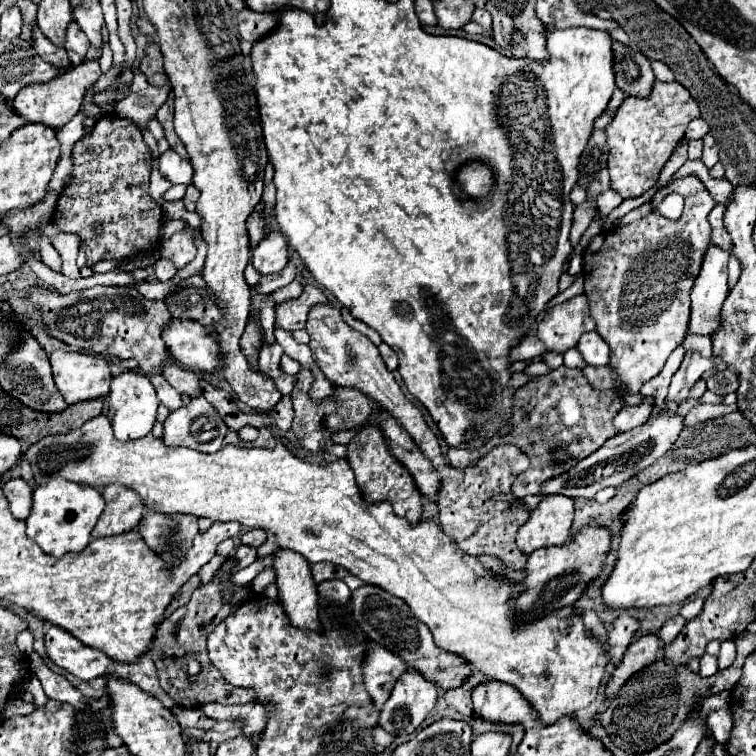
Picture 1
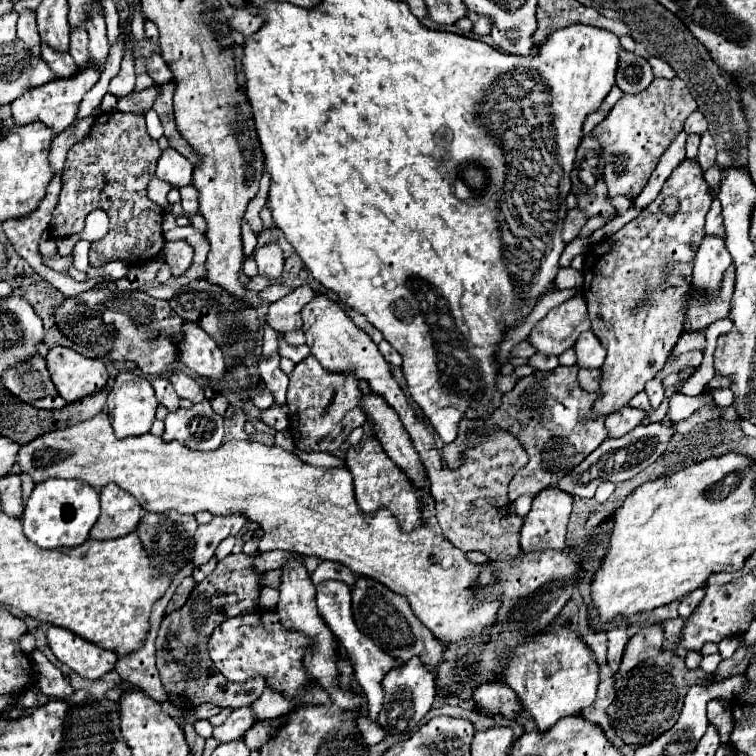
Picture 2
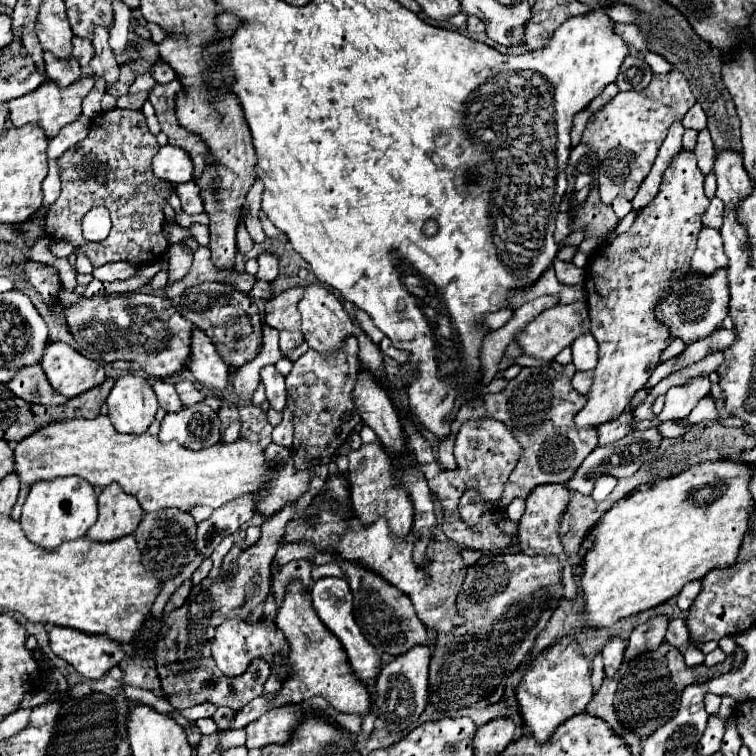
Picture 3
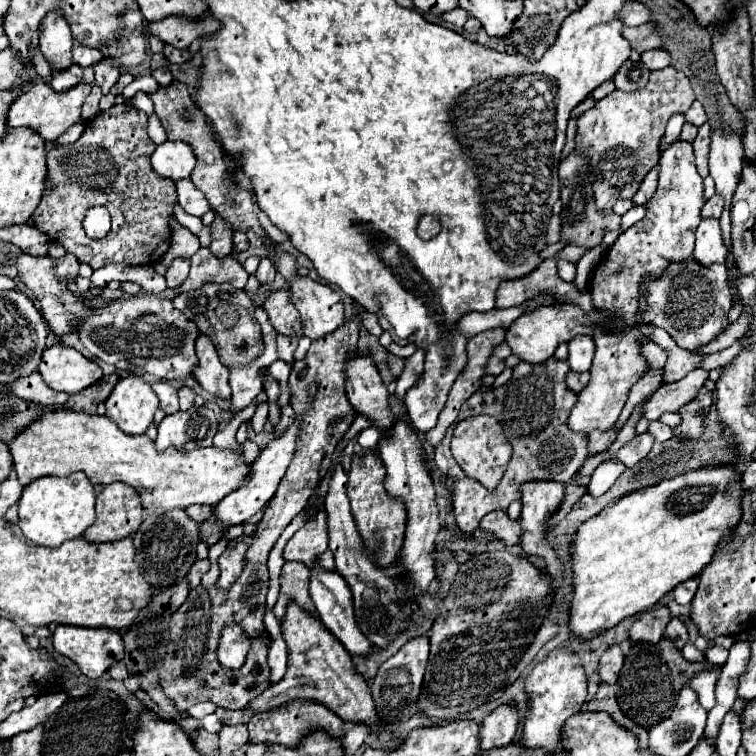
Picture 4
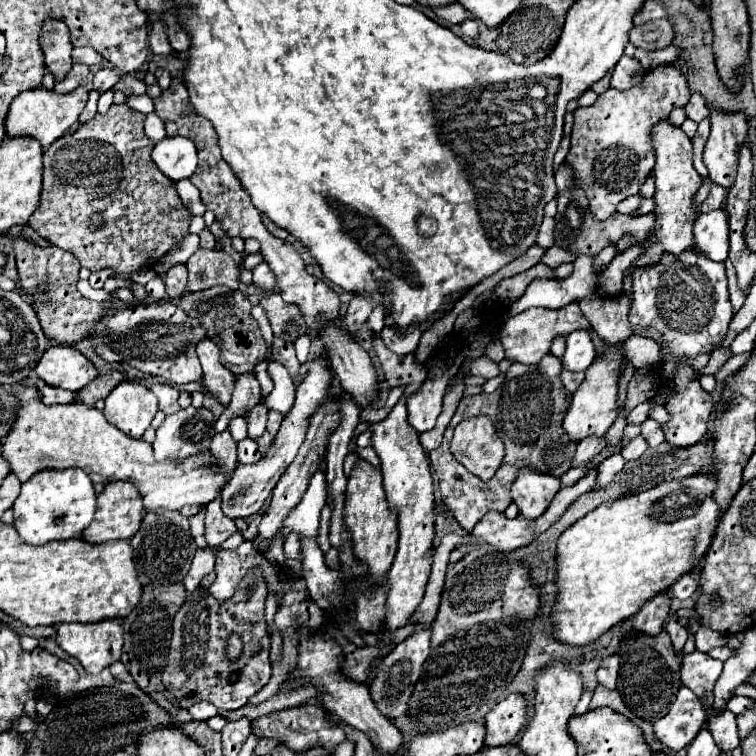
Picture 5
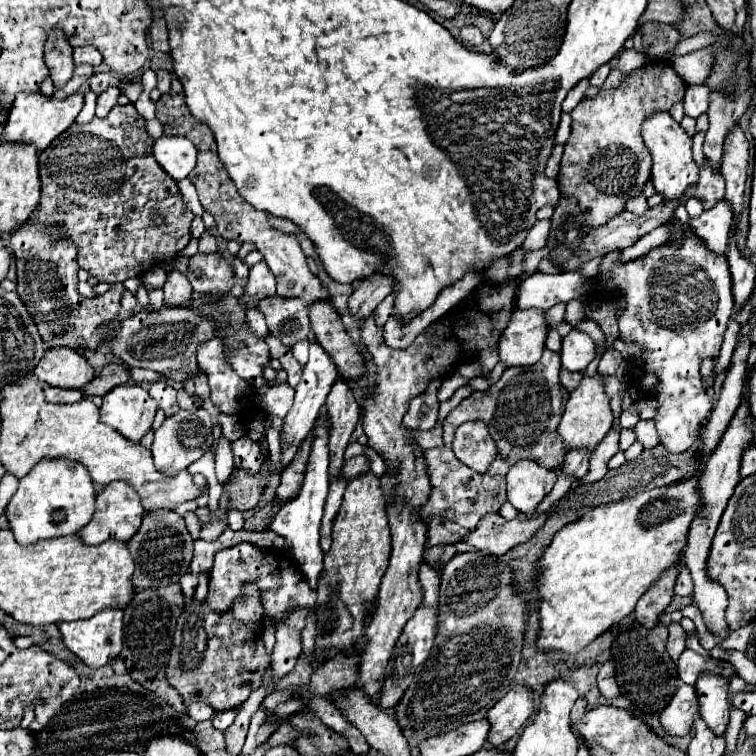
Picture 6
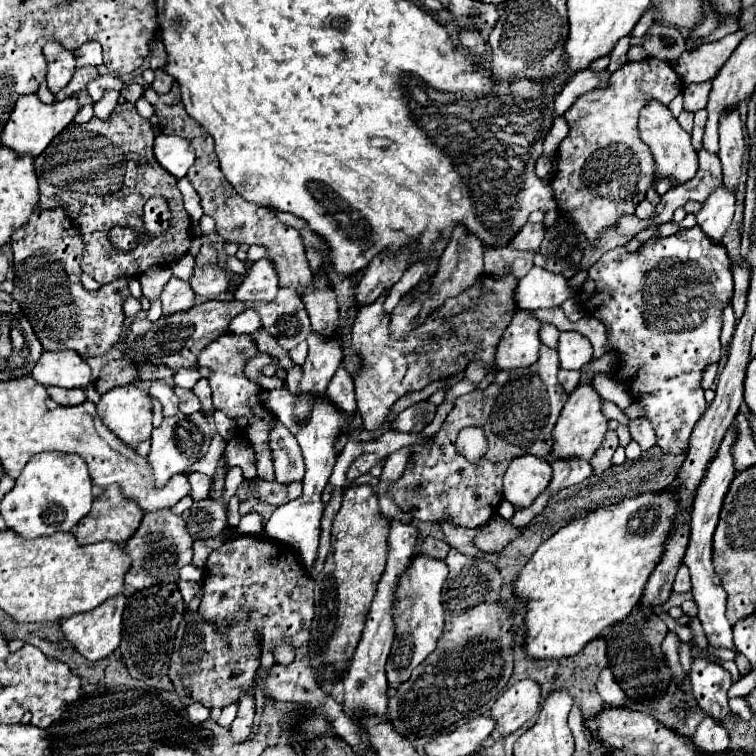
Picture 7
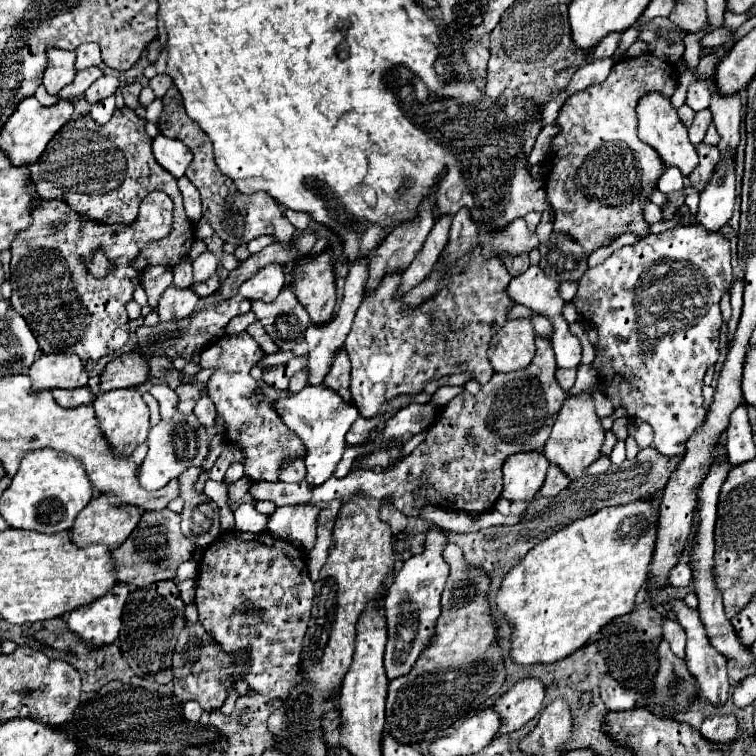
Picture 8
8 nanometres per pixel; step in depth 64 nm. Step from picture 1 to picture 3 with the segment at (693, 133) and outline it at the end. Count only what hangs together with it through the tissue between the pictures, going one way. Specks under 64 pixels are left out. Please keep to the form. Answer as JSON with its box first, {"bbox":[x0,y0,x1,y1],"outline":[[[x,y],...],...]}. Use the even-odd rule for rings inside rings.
{"bbox":[682,106,706,132],"outline":[[[700,106],[690,108],[688,114],[684,116],[682,124],[684,124],[684,128],[692,128],[692,130],[698,130],[698,132],[704,130],[706,128],[706,114],[704,114],[704,110]]]}

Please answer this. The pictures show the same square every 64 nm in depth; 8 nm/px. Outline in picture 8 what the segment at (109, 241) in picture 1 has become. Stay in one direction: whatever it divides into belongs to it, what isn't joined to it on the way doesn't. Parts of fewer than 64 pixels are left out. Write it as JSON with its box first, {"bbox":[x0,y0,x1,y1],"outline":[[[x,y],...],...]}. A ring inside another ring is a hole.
{"bbox":[30,106,194,278],"outline":[[[128,106],[114,110],[106,124],[94,124],[90,116],[70,120],[30,166],[38,198],[68,202],[76,214],[100,224],[132,224],[146,194],[152,190],[168,194],[174,202],[174,232],[141,249],[132,262],[138,272],[156,264],[170,268],[176,266],[184,256],[188,256],[194,242],[194,226],[184,212],[176,178],[152,156],[152,138],[146,134],[144,126],[146,120],[138,118]],[[94,252],[92,254],[92,258],[88,260],[88,266],[86,266],[86,270],[90,272],[90,274],[94,274],[94,278],[102,278],[102,276],[106,276],[108,274],[108,270],[110,270],[110,260],[106,258],[106,254],[104,252]]]}

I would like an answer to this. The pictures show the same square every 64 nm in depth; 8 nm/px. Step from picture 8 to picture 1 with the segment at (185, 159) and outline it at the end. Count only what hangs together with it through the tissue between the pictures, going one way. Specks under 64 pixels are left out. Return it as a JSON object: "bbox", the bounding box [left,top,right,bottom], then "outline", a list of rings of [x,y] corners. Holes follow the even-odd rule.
{"bbox":[158,150,194,184],"outline":[[[166,150],[164,154],[160,154],[158,158],[160,162],[160,174],[172,182],[172,184],[192,184],[192,174],[194,174],[194,168],[188,160],[180,158],[174,150]]]}

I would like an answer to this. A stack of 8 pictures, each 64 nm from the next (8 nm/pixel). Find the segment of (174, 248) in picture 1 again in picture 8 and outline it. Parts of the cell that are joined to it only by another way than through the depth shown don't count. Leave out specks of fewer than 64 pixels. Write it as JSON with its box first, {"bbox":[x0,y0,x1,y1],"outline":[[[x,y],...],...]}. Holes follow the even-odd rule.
{"bbox":[158,284,198,322],"outline":[[[170,284],[158,302],[158,314],[160,322],[168,322],[170,318],[184,318],[194,310],[198,304],[198,296],[192,292],[192,288],[178,288],[176,284]]]}

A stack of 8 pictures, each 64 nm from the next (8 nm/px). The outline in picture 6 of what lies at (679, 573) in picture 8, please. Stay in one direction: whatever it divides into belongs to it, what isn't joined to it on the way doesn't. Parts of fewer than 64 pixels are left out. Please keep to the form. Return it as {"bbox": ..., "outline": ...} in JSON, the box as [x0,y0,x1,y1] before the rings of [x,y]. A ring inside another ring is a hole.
{"bbox":[674,566,692,596],"outline":[[[686,566],[680,568],[680,574],[678,574],[678,580],[676,580],[676,588],[674,588],[674,594],[679,596],[690,596],[692,594],[692,578],[690,572],[686,570]]]}

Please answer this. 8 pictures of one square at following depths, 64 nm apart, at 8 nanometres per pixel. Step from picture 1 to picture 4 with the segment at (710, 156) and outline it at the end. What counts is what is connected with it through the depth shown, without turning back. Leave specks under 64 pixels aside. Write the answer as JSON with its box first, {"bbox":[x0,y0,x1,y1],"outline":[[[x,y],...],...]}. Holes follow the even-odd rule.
{"bbox":[694,124,710,178],"outline":[[[704,124],[698,128],[698,136],[694,140],[694,154],[696,154],[696,166],[698,166],[698,172],[702,178],[708,176],[708,150],[710,150],[710,126]]]}

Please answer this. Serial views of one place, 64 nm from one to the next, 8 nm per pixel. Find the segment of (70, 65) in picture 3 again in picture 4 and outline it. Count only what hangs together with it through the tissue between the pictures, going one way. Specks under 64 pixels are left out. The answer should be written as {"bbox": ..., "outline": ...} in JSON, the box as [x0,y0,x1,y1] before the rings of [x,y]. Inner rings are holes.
{"bbox":[50,64,82,92],"outline":[[[72,64],[68,66],[66,70],[60,70],[56,66],[50,68],[50,74],[52,74],[52,88],[58,90],[58,92],[64,92],[64,90],[70,90],[72,86],[80,84],[82,82],[82,68],[78,64]]]}

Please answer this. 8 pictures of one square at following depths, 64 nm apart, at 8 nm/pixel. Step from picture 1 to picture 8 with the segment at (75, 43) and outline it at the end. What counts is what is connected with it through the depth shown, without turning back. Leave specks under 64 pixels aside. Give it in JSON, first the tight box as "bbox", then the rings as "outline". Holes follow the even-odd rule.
{"bbox":[76,44,102,70],"outline":[[[82,44],[78,50],[76,50],[76,70],[82,70],[82,68],[90,68],[90,66],[100,66],[102,64],[102,58],[100,58],[100,46],[98,44]]]}

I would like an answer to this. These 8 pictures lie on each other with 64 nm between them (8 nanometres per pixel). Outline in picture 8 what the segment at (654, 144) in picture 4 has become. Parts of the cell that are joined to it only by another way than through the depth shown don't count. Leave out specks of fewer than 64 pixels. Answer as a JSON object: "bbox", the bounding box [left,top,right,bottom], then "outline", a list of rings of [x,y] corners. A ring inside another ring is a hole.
{"bbox":[546,52,678,254],"outline":[[[646,52],[642,58],[620,60],[602,84],[568,98],[558,114],[562,132],[552,140],[550,172],[546,174],[546,194],[554,208],[554,232],[576,238],[586,254],[594,252],[606,238],[624,232],[648,234],[648,222],[642,220],[642,206],[656,190],[664,168],[658,154],[636,134],[636,106],[642,94],[660,92],[660,88],[678,88],[678,70],[674,64]]]}

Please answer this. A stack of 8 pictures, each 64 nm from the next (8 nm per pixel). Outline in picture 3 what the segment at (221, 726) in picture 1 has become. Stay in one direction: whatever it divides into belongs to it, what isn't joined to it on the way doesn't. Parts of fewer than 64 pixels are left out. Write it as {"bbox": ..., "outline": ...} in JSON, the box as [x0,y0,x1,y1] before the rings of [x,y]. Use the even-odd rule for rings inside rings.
{"bbox":[226,580,372,730],"outline":[[[294,580],[286,588],[286,596],[276,614],[276,624],[290,642],[290,662],[294,666],[294,674],[290,674],[290,678],[282,684],[282,690],[274,702],[268,702],[264,696],[256,698],[254,702],[248,702],[244,708],[240,708],[236,712],[232,724],[226,730],[246,728],[250,722],[258,720],[264,712],[268,712],[276,706],[282,706],[284,702],[302,702],[312,696],[324,696],[342,714],[364,716],[368,712],[368,706],[372,704],[368,688],[362,682],[358,682],[358,678],[352,674],[352,668],[350,668],[350,662],[346,658],[342,644],[322,624],[322,620],[318,618],[314,606],[312,606],[310,592],[298,580]]]}

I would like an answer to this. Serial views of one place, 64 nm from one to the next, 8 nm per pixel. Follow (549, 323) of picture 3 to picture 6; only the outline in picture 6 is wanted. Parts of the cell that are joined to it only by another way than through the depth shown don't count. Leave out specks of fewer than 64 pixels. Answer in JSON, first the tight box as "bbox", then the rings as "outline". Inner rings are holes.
{"bbox":[498,300,584,366],"outline":[[[574,300],[574,302],[568,302],[566,304],[566,316],[564,320],[570,324],[570,326],[578,326],[582,320],[584,320],[584,310],[582,310],[582,302],[580,300]],[[538,308],[514,310],[498,342],[500,362],[506,366],[532,366],[540,360],[548,336],[546,312]]]}

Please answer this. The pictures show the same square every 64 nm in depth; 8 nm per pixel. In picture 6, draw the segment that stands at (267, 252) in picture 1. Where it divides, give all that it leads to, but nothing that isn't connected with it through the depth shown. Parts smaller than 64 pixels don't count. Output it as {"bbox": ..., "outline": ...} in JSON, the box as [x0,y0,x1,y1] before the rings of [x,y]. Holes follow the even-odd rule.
{"bbox":[246,262,276,296],"outline":[[[258,262],[250,268],[250,278],[246,286],[246,296],[274,296],[276,294],[276,280],[270,274],[266,262]]]}

